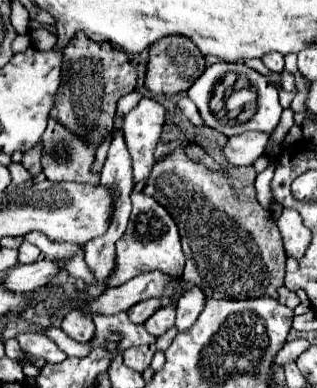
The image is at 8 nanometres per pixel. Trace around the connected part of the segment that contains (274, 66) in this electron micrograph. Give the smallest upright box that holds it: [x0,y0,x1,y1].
[262,53,284,73]

